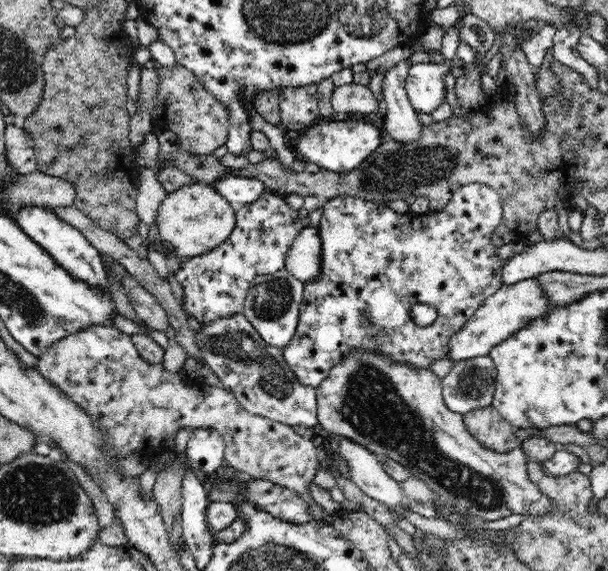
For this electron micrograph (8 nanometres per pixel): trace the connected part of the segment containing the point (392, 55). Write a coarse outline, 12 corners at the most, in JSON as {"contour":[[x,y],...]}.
{"contour":[[411,48],[389,50],[367,61],[367,85],[379,104],[384,100],[385,72],[406,61]]}

